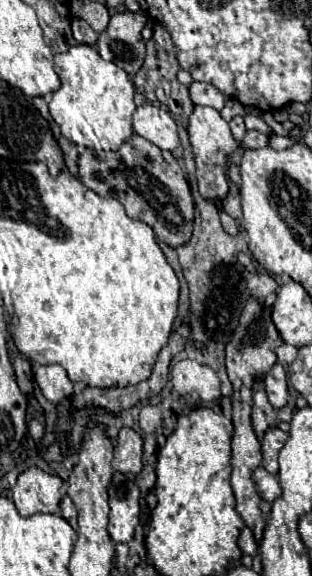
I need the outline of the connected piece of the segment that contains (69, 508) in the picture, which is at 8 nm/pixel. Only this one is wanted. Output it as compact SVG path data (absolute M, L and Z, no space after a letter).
M65 495L65 497L61 499L60 507L61 507L62 516L65 517L67 521L69 521L69 525L71 525L73 529L77 530L78 511L75 508L75 505L73 504L73 501L71 500L71 497L69 497L69 495Z

